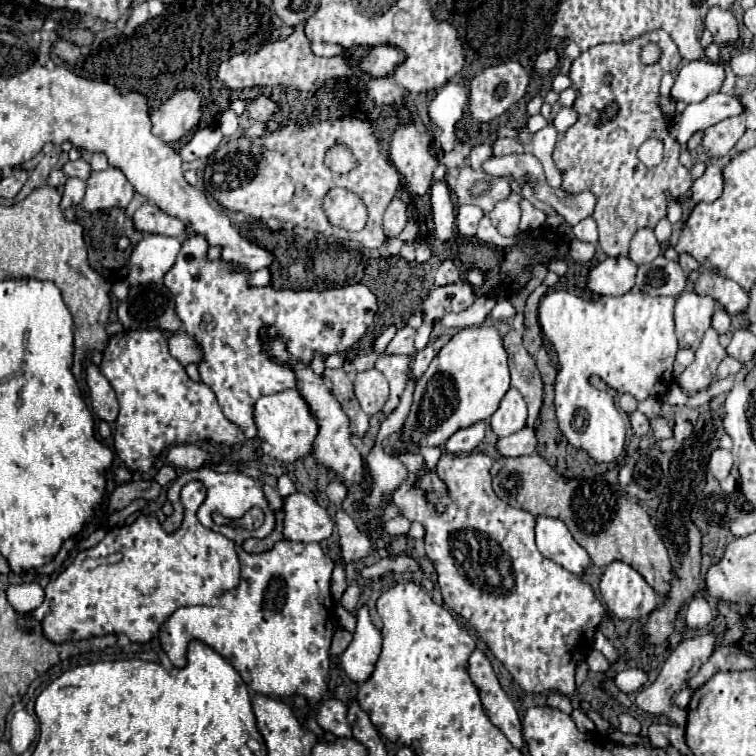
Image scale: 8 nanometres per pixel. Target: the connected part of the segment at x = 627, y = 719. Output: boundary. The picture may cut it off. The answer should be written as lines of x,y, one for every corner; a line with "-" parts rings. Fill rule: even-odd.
619,715
619,729
623,731
623,733
631,733
631,735
637,735
639,731
641,731
641,725
639,725
639,721
635,719
635,717
631,717
631,715

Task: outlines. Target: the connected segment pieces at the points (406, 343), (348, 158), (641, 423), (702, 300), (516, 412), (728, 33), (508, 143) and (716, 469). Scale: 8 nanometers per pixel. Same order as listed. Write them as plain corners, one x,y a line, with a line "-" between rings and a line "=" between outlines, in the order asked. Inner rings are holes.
405,325
403,329
397,331
397,335
393,337
385,353
387,355
407,355
413,351
413,339
415,339
415,331
409,325
=
335,145
331,147
331,151
327,151
324,164
335,173
347,173
351,171
351,167
355,167
355,159
343,145
=
633,411
633,413
629,415
629,419
631,419
631,427
633,427
635,435
639,435
639,437
645,437
645,435
649,433
649,419
647,419
643,413
639,413
639,411
=
683,291
683,295
677,297
675,331
679,337
679,347
699,347
705,331
711,327
713,311
713,297
701,297
695,291
=
511,387
503,397
499,409
491,415
491,429
495,431
497,437
511,435
525,427
525,419
527,419
527,403
521,397
521,393
515,387
=
711,7
707,17
705,17
705,27
713,33
715,43
723,45
725,41
733,41
739,37
737,29
737,19
733,11
721,9
721,7
=
499,137
493,145
493,155
495,157
503,157
503,155
511,155
511,153
523,153
523,145
517,139
509,139
509,137
=
715,449
709,457
709,471
717,481
723,481
733,467
733,455
727,449

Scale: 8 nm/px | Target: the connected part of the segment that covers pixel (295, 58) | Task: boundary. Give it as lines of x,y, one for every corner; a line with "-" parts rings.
301,27
295,29
293,35
285,39
263,45
255,55
253,53
233,55
231,59
223,61
217,71
219,79
231,89
245,89
253,85
293,85
299,91
307,91
311,95
317,89
317,81
327,81
327,89
331,89
333,81
337,81
339,77
349,77
353,73
355,69
351,69
341,55
329,57
329,59
313,55
309,47
309,39
305,37

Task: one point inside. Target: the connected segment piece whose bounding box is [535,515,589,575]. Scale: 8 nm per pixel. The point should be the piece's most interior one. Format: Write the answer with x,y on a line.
554,541

